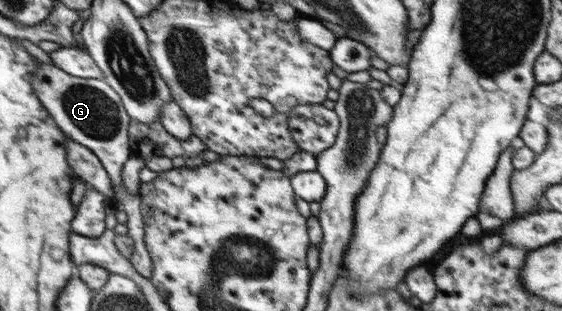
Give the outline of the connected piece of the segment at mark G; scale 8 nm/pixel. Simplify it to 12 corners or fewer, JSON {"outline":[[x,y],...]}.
{"outline":[[42,61],[31,83],[67,138],[92,150],[127,214],[129,262],[150,279],[140,196],[126,192],[131,118],[104,78]]}

